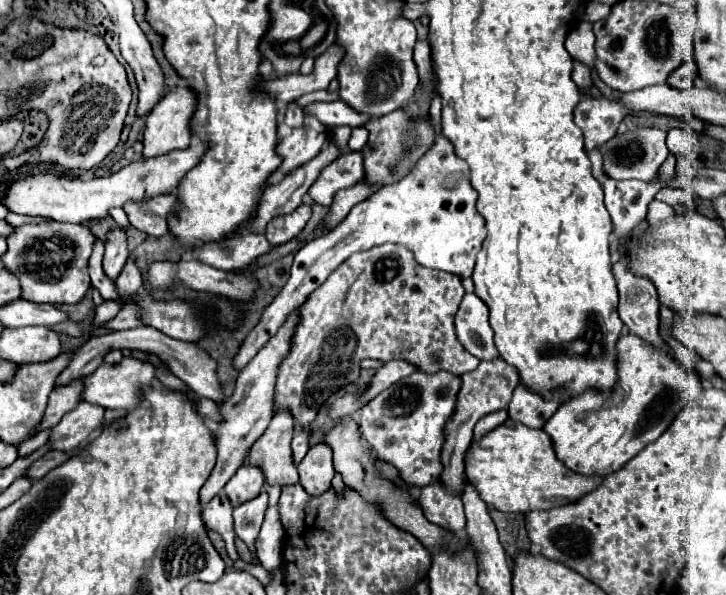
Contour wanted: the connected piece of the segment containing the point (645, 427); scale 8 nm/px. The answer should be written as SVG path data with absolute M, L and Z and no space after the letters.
M624 334L616 348L620 366L614 390L588 390L588 394L584 392L564 402L544 424L556 456L578 474L612 474L620 470L646 444L654 442L702 390L698 374L688 374L676 358L666 356L634 334Z

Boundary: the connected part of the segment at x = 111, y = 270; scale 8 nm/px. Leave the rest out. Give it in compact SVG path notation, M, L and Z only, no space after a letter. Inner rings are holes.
M112 228L106 234L106 242L104 242L106 250L104 250L104 272L108 274L108 278L116 280L118 274L122 272L122 266L126 264L126 258L130 254L128 246L126 246L126 232L122 228Z

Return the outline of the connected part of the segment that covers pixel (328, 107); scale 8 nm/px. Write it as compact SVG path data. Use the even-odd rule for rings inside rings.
M312 102L304 108L308 114L316 116L322 124L336 128L336 126L350 126L358 128L368 122L366 114L356 114L346 102Z

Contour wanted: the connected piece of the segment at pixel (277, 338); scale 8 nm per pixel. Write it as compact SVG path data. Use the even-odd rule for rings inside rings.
M296 308L292 314L288 314L286 322L280 326L280 330L274 334L274 338L270 338L268 344L244 366L244 370L238 374L234 394L224 402L224 406L220 406L220 414L222 414L224 422L220 422L218 430L216 430L218 462L216 462L210 478L206 480L206 484L200 490L202 506L206 506L218 492L222 492L226 482L234 476L234 472L248 458L250 446L264 434L268 422L272 420L276 374L278 374L278 368L280 368L280 362L286 358L286 354L290 350L292 336L294 336L294 330L296 330L298 324L300 324L300 308Z

